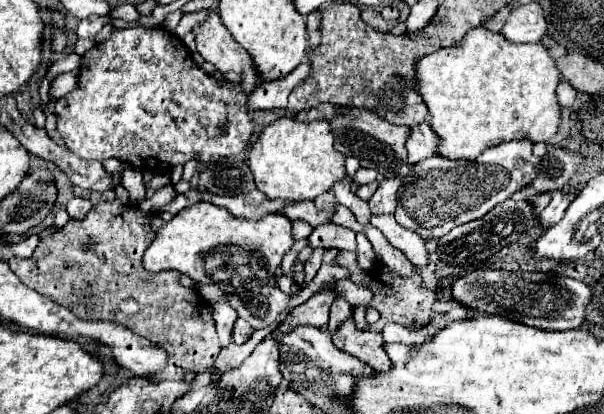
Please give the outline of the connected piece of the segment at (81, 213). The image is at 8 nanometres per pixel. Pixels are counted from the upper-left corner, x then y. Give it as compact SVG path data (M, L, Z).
M74 196L70 202L68 202L68 214L70 218L84 218L92 208L92 202L86 200L86 198L80 198L80 196Z

